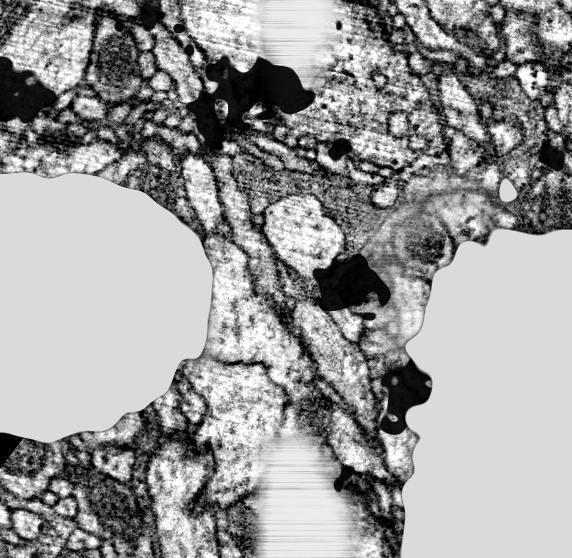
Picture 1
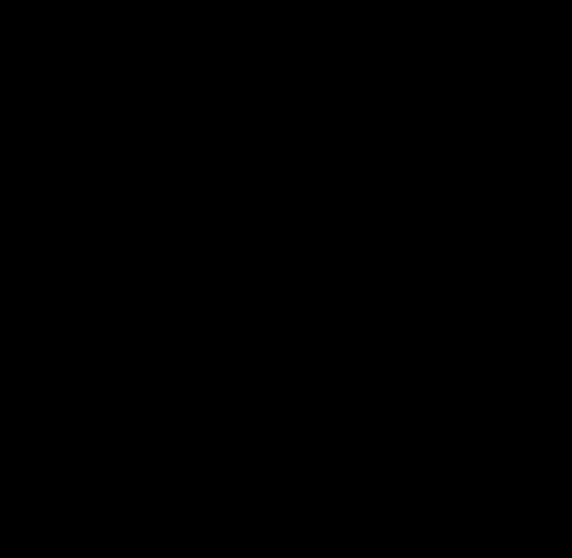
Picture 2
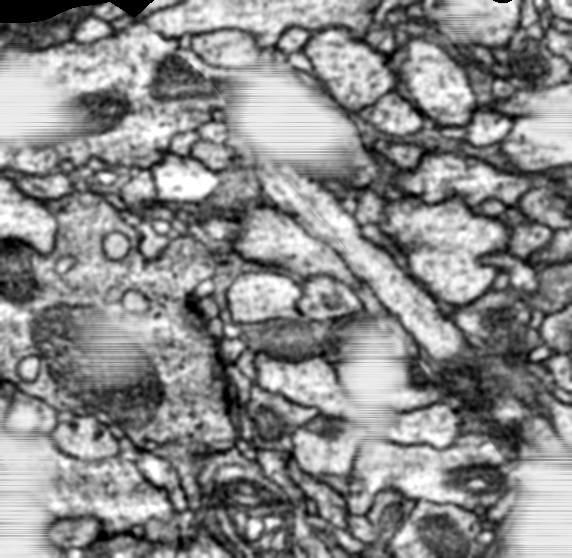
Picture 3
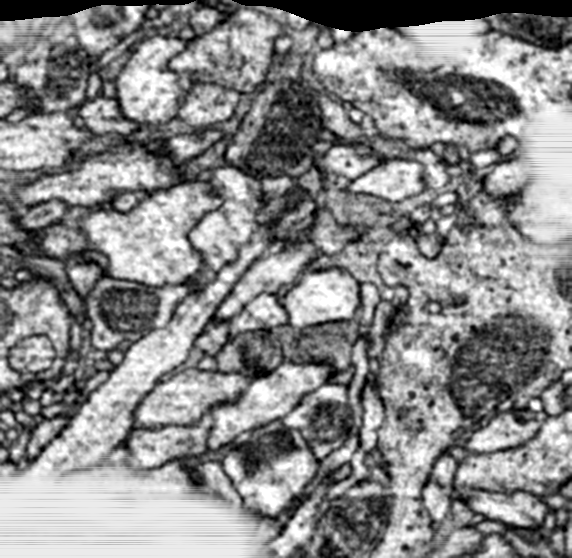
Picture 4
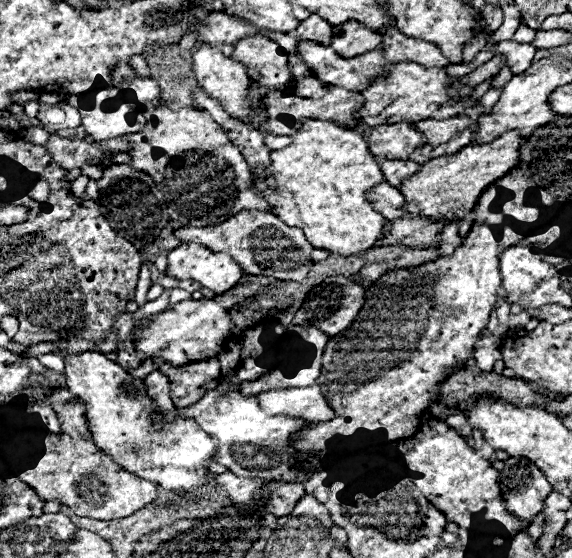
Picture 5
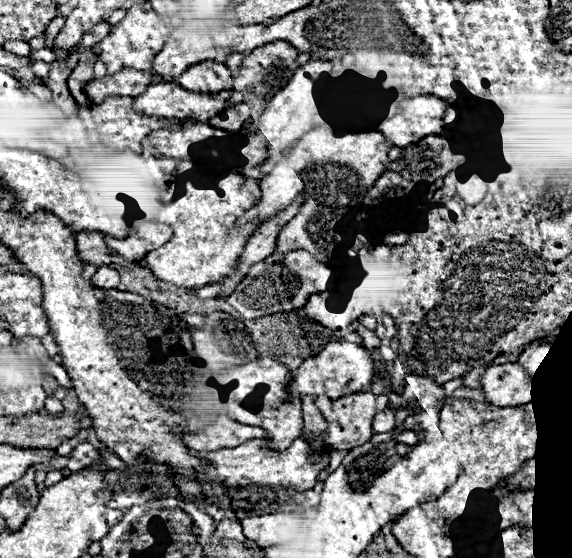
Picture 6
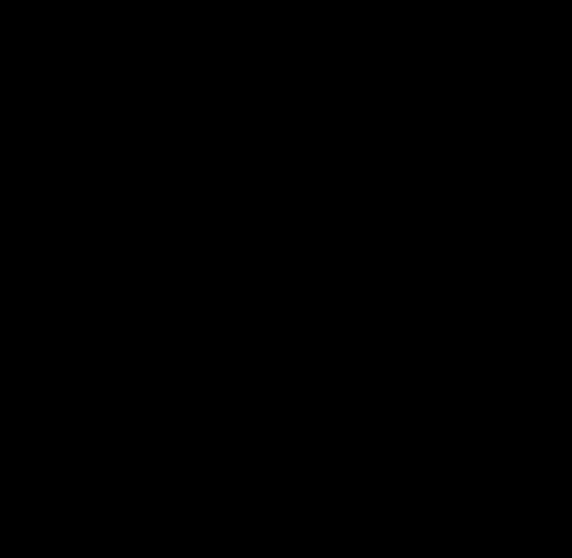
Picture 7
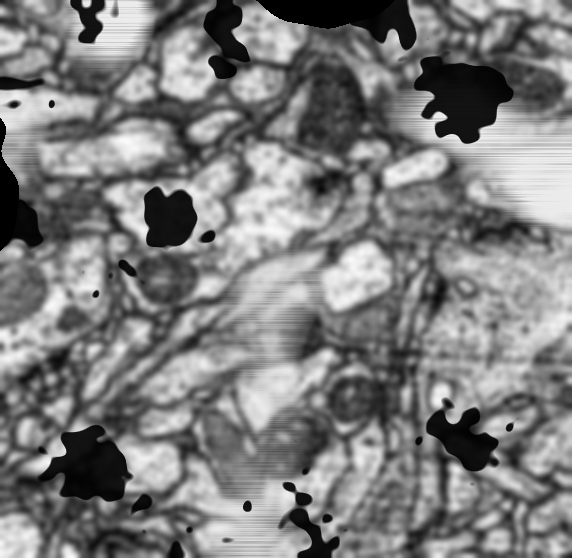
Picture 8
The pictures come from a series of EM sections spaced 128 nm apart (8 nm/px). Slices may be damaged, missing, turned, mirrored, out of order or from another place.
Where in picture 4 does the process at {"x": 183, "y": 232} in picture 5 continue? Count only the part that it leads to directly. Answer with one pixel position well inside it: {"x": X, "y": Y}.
{"x": 265, "y": 311}

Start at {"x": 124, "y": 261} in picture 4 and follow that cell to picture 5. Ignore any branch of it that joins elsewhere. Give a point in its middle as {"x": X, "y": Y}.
{"x": 322, "y": 177}

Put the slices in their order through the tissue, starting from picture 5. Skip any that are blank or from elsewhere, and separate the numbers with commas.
5, 6, 3, 4, 8, 1

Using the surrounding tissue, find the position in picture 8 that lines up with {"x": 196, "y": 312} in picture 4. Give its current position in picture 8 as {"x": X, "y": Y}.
{"x": 237, "y": 286}

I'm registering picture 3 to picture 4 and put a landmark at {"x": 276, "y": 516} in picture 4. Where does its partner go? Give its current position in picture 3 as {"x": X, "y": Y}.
{"x": 338, "y": 508}

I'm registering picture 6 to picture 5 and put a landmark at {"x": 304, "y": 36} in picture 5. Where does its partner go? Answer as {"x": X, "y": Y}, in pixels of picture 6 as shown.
{"x": 232, "y": 35}

